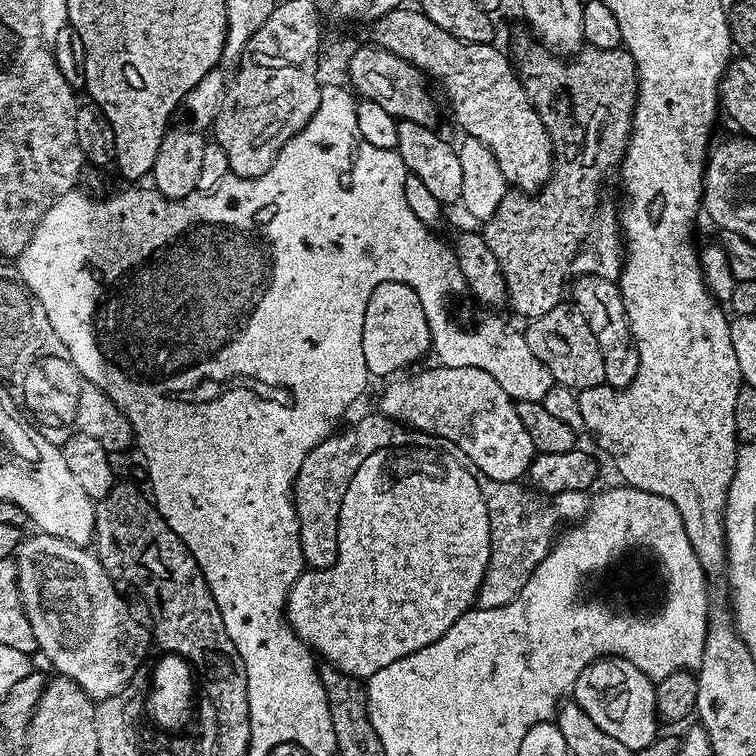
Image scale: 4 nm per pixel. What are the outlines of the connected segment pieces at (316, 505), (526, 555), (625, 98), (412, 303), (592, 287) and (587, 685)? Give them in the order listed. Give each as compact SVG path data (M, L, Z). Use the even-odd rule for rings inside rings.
M370 414L365 420L357 422L353 428L345 432L337 431L323 440L318 447L306 454L306 462L302 462L302 470L298 470L296 484L292 487L292 500L296 503L296 517L300 523L300 541L304 551L304 562L309 569L329 568L338 558L338 510L340 510L340 492L344 492L344 484L348 484L348 476L352 476L356 464L372 452L372 448L380 448L380 415Z
M481 472L478 473L478 479L482 489L482 498L486 500L486 510L490 514L490 534L492 535L490 562L480 587L478 604L480 608L500 608L504 604L509 604L524 589L525 582L532 577L537 566L546 559L553 546L554 537L557 535L556 527L559 524L567 525L569 522L583 520L588 512L590 500L583 492L563 492L554 497L537 494L523 483L515 480L498 482L494 478L486 478L486 474ZM515 484L518 490L518 502L522 502L518 504L518 508L522 506L522 514L518 512L518 518L514 518L516 514L514 504L508 504L506 498L500 498L502 512L498 514L490 504L492 496L496 496L496 488L500 490L500 486L514 486Z
M527 31L524 32L518 33L517 36L513 38L510 56L514 61L516 75L520 77L520 81L524 84L524 89L530 98L530 102L538 110L538 114L542 118L542 122L546 126L546 130L552 139L554 149L552 179L535 194L529 194L519 190L509 190L502 198L498 210L494 212L489 220L483 221L482 235L486 246L490 246L490 250L494 250L494 258L498 258L498 266L502 266L502 274L508 283L508 304L510 308L513 308L518 315L525 316L525 321L531 322L542 314L550 314L550 310L557 308L565 299L566 284L564 288L564 279L567 278L568 272L571 273L573 271L572 263L574 262L574 258L580 253L580 249L585 247L586 241L593 231L594 221L598 216L596 203L600 200L600 183L607 178L608 172L615 173L617 169L619 169L620 161L624 158L624 152L628 148L628 139L632 133L632 115L636 109L636 63L627 48L623 46L615 48L614 50L598 50L597 48L584 46L571 58L565 58L555 52L551 52L540 40L533 38Z
M382 282L382 286L378 286L374 294L370 294L370 302L366 302L366 318L362 318L362 354L366 358L369 377L395 377L416 366L411 364L418 363L427 352L429 355L432 347L432 331L422 310L422 302L418 302L418 294L414 294L414 290L402 282Z
M601 276L575 277L576 285L571 285L570 296L575 307L580 309L586 318L590 330L594 330L594 338L598 338L598 350L602 350L602 364L606 366L604 383L611 388L625 388L634 382L640 370L640 355L636 339L630 326L630 318L626 314L624 299L620 294L619 283L606 280Z
M610 656L602 660L595 660L582 674L578 674L574 689L574 703L592 719L594 726L606 730L610 738L618 738L622 746L626 746L634 754L639 754L650 742L654 742L658 735L658 713L656 711L656 684L634 662L626 662L618 656Z

